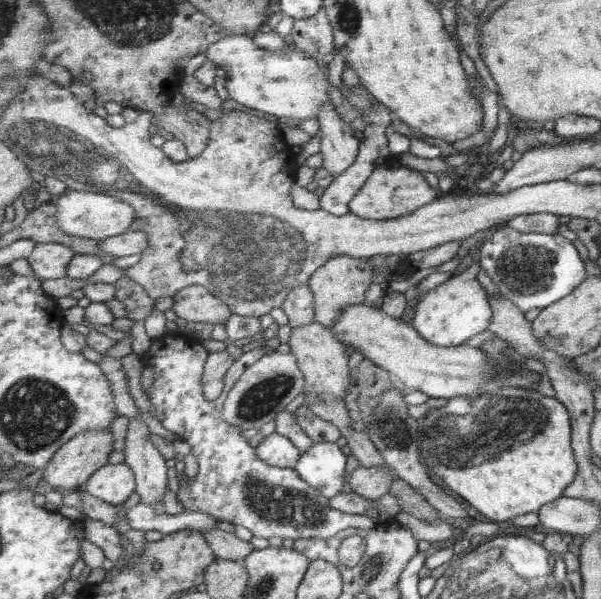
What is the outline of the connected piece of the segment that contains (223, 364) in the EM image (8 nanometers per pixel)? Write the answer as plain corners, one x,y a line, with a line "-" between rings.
227,352
210,353
203,375
203,393
207,400
217,400
226,390
226,377
234,359

